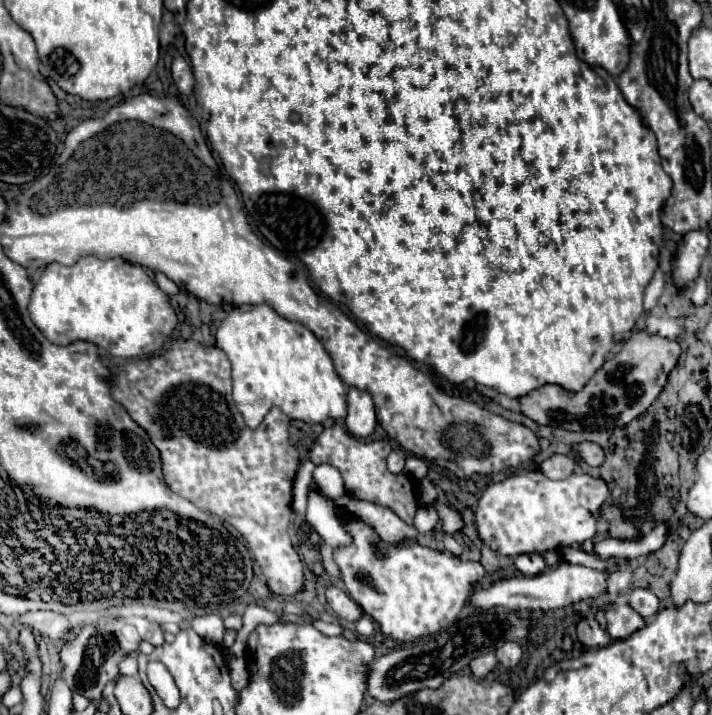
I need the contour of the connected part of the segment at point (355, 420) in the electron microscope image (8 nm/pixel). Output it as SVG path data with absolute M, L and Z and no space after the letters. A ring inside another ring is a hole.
M352 388L348 392L348 416L346 416L346 428L358 436L368 438L376 428L376 412L374 402L368 392Z

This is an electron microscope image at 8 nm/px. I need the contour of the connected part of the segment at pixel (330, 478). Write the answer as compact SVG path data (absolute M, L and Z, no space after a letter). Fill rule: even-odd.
M320 464L314 468L314 484L332 500L344 494L344 482L340 472L330 464Z

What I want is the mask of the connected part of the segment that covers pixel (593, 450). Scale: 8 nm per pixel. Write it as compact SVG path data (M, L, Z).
M582 442L573 448L588 466L600 466L604 462L604 450L594 442Z

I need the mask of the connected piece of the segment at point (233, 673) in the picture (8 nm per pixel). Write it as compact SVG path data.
M234 658L230 662L230 678L232 678L232 688L234 690L242 690L248 686L248 666L246 666L246 660L244 658Z

